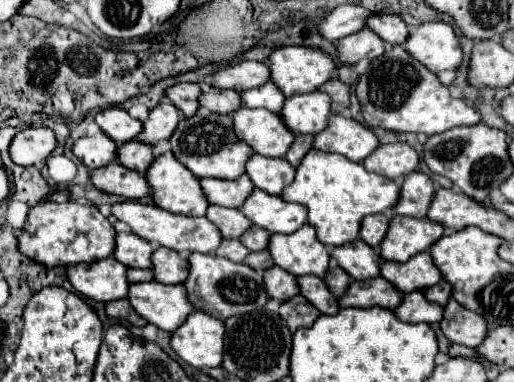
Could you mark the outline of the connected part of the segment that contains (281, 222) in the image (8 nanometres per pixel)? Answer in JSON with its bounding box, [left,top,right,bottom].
[240,188,304,232]

